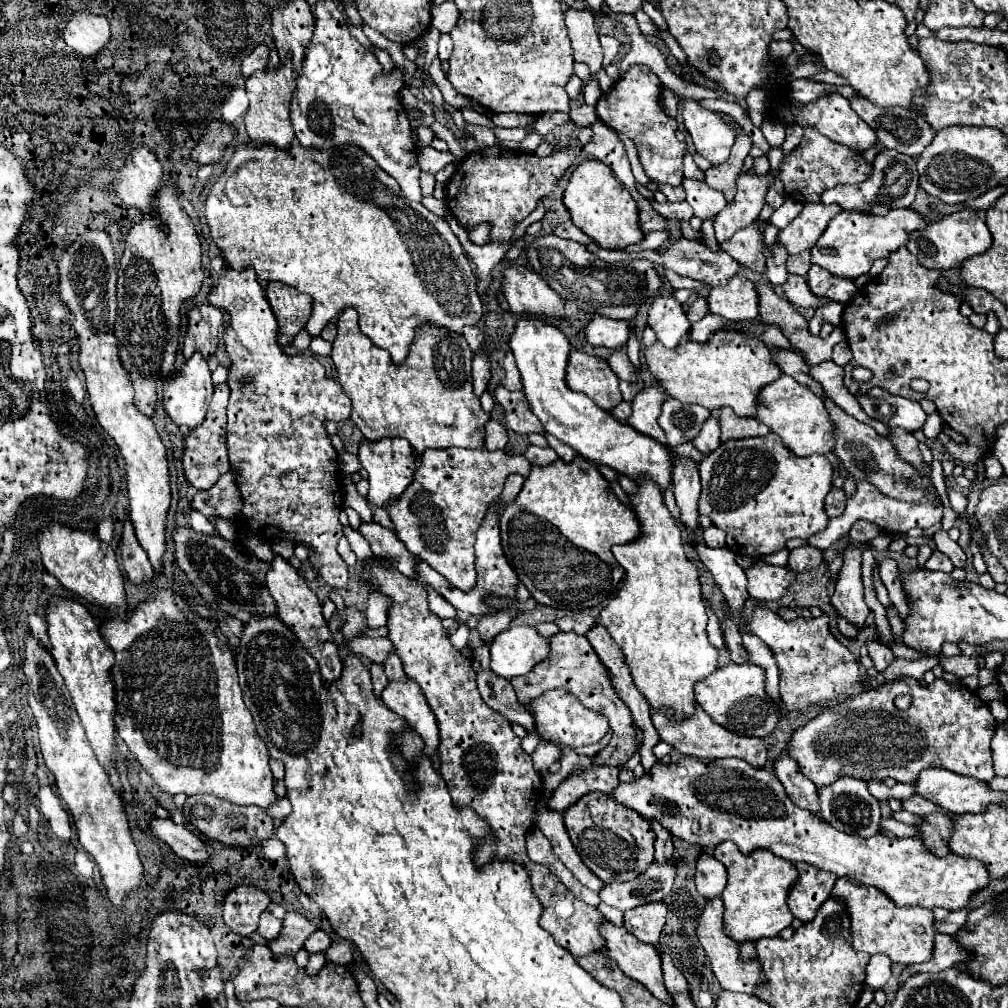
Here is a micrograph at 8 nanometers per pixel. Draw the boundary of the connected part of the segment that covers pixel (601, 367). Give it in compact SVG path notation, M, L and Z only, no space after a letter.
M572 350L568 356L568 388L586 394L596 406L612 410L622 402L618 378L608 362L590 356L582 350Z

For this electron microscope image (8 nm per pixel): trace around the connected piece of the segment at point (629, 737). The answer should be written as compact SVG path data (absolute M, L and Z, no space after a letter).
M558 632L550 638L550 656L540 662L530 674L518 676L512 680L512 686L516 690L516 696L520 700L520 704L528 706L530 700L534 700L538 694L544 694L546 690L552 688L564 688L566 692L572 692L584 706L588 706L594 712L604 714L610 720L610 728L614 732L612 740L608 746L604 746L596 756L578 756L572 748L562 748L562 770L558 774L544 774L544 788L546 790L554 790L564 778L568 778L572 774L572 770L578 768L586 768L592 764L606 764L606 766L620 766L626 764L628 758L634 754L636 748L636 740L634 740L634 728L632 728L632 716L628 706L618 698L614 686L610 684L610 676L604 668L604 664L600 662L600 658L596 656L594 648L590 646L590 642L586 640L586 636L578 636L572 632Z

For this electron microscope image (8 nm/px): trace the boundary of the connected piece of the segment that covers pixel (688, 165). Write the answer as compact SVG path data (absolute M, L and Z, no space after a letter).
M686 154L684 156L684 176L686 178L696 178L698 182L704 182L704 172L694 164L692 154Z

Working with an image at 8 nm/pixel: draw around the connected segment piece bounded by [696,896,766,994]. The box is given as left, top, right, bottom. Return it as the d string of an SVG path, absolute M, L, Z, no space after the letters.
M720 896L706 900L704 912L702 912L700 922L696 926L696 936L698 936L698 940L700 940L700 944L702 944L704 952L706 952L706 956L712 962L712 972L714 972L716 980L720 982L720 986L724 990L732 990L732 992L754 994L754 988L760 986L760 984L764 984L766 978L764 978L764 974L762 974L760 964L758 964L756 958L754 960L746 960L746 962L742 962L738 958L738 954L740 954L738 942L734 942L732 938L724 936L724 932L722 932L722 912L724 912L724 908L722 908L722 898Z

